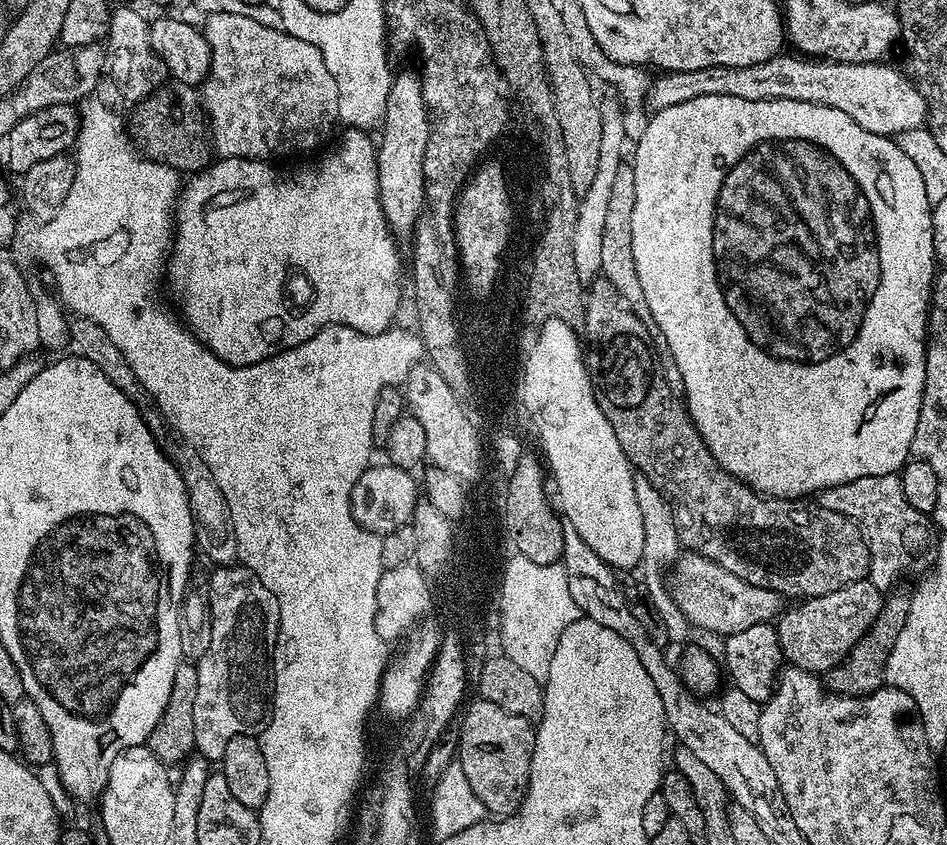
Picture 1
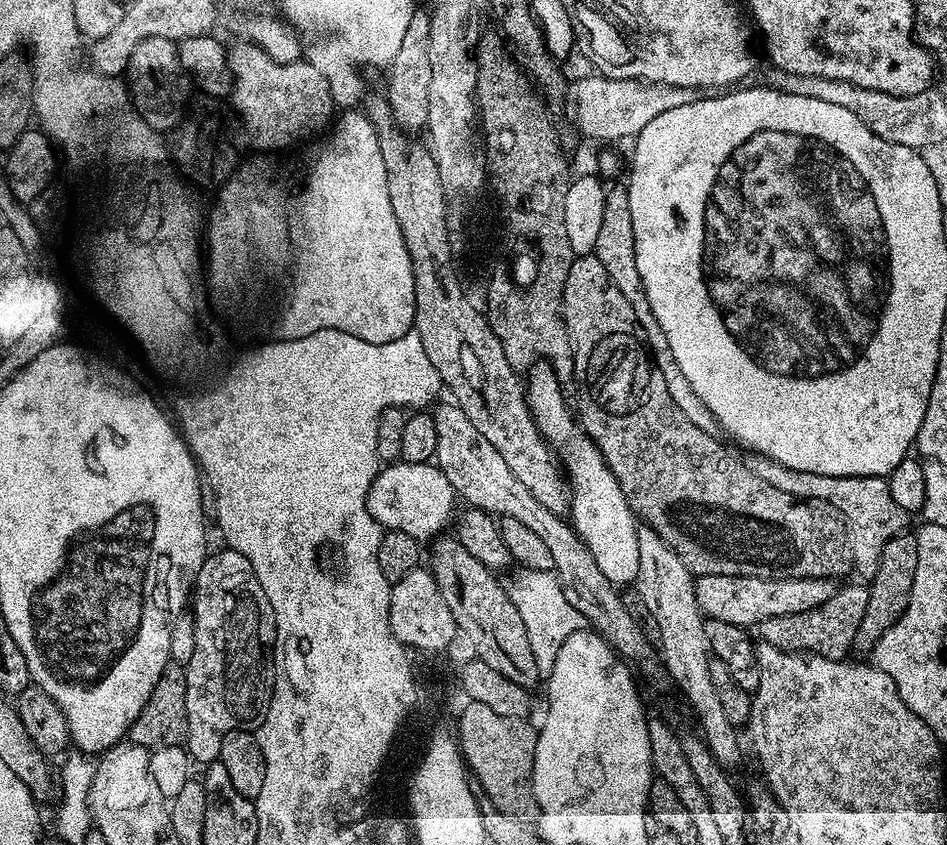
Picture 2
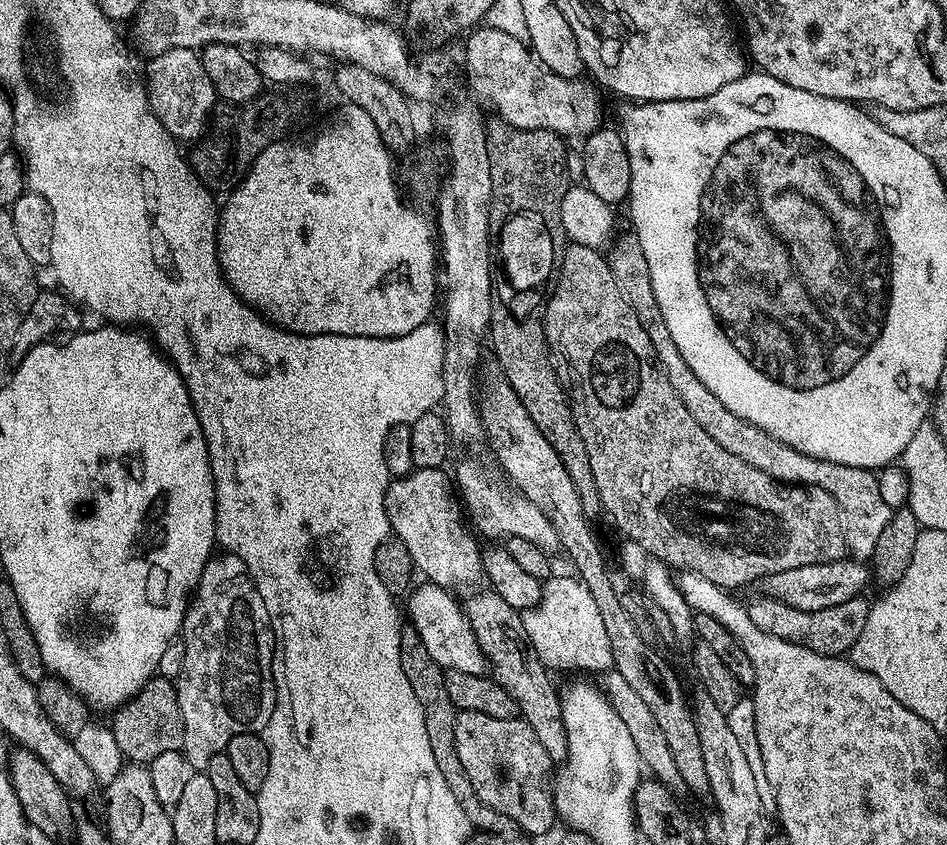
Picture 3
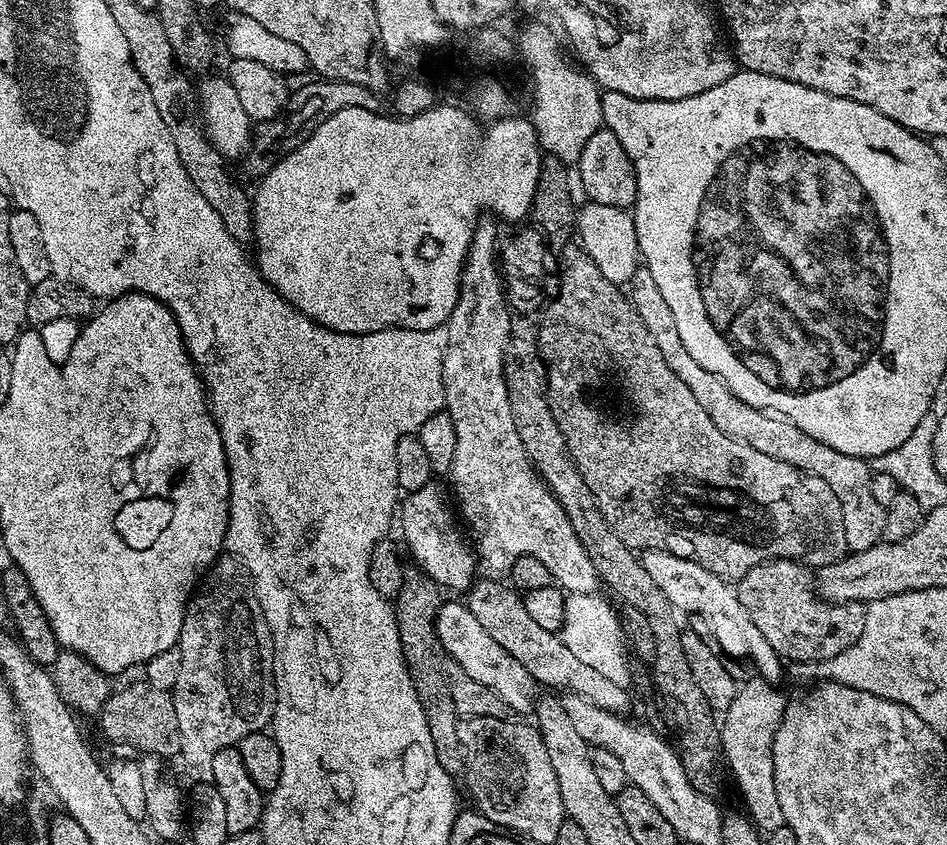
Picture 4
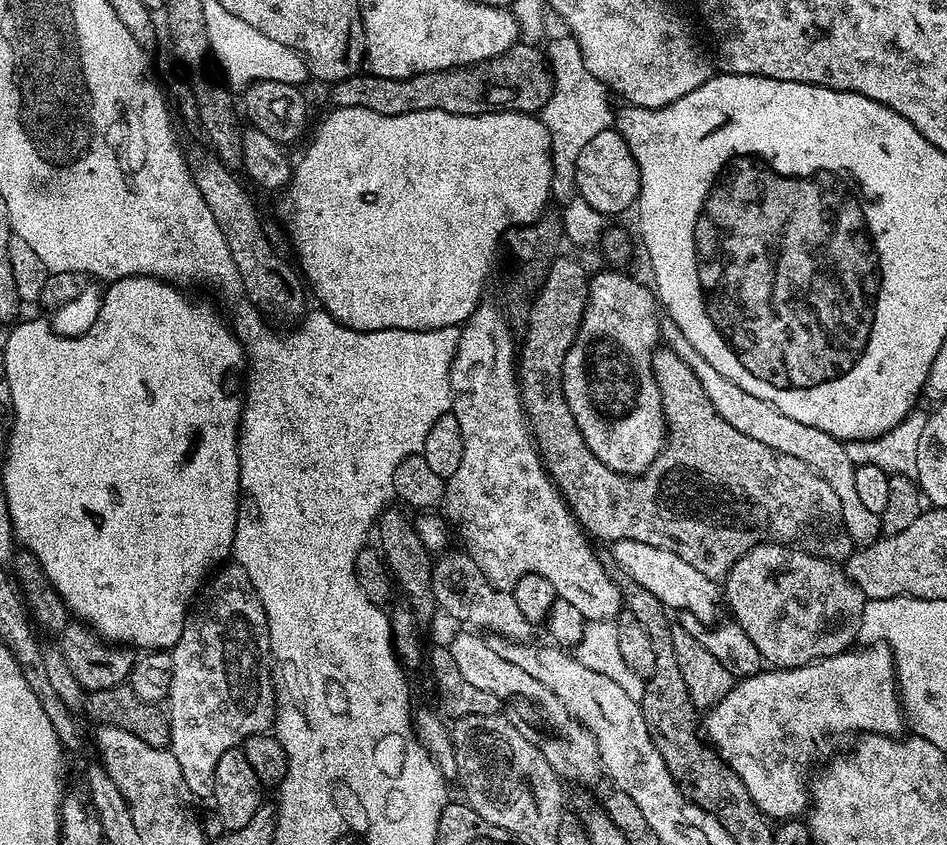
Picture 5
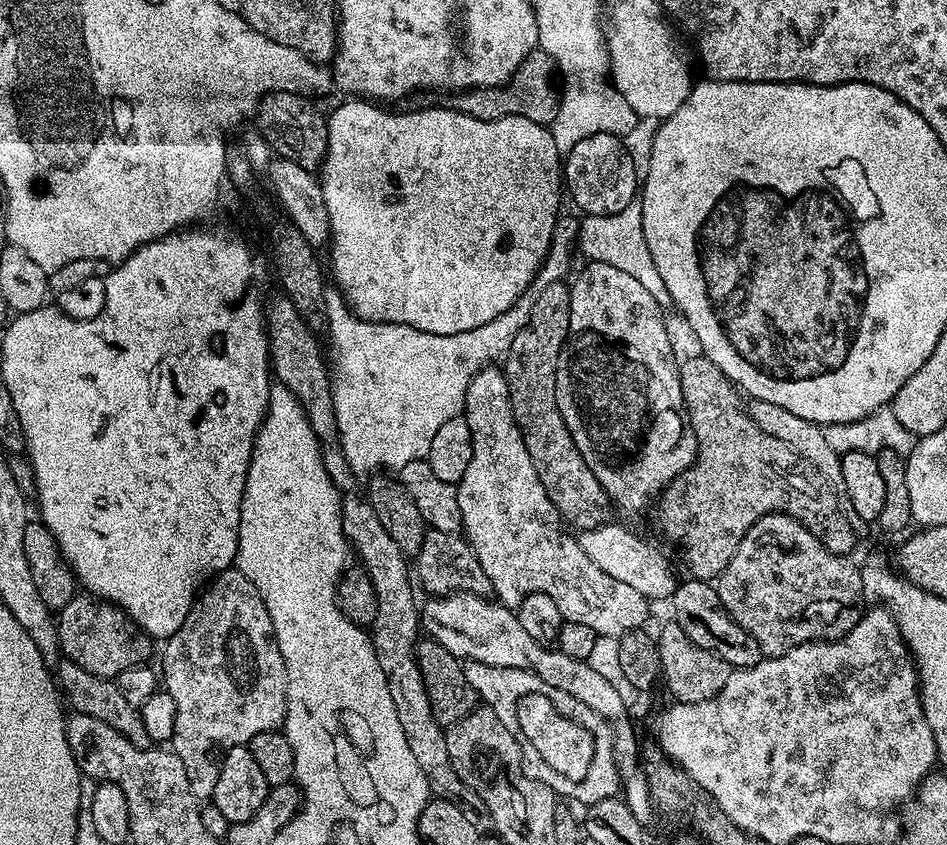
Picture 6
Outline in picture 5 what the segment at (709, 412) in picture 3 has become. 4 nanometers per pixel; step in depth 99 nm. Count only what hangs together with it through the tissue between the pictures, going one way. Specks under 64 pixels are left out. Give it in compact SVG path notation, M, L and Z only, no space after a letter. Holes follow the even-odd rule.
M661 319L660 339L694 372L694 378L702 382L702 390L706 398L710 398L710 406L714 406L714 410L718 410L718 414L722 414L722 418L726 418L726 422L730 422L730 426L738 430L738 434L746 434L762 442L762 446L770 446L776 452L790 454L790 458L798 458L798 462L806 462L810 470L817 472L828 483L830 490L838 494L838 502L842 506L842 518L846 522L846 530L850 534L853 545L873 544L875 540L880 539L882 535L880 516L870 514L870 510L866 510L866 506L862 506L861 500L858 499L854 487L856 465L850 462L850 454L846 454L845 441L835 440L833 436L826 434L826 430L818 430L814 426L797 422L794 418L786 418L786 414L782 414L778 406L762 398L754 398L754 394L746 394L746 390L742 390L738 382L730 382L726 374L714 370L714 366L710 366L710 362L706 362L706 358L702 358L702 354L698 354L694 346L690 346L690 342L684 337L682 330L678 330L674 321Z

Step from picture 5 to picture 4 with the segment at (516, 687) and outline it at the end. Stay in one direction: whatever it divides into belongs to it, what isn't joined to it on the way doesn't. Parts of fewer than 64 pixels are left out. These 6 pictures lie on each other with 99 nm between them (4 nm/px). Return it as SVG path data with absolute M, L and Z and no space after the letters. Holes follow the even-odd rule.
M441 603L436 615L436 633L447 659L458 662L458 666L462 666L462 670L466 670L470 678L482 682L482 686L490 686L490 690L494 690L494 694L498 694L498 698L502 698L502 702L506 702L513 713L533 711L532 675L525 670L522 662L506 654L506 650L502 650L502 646L498 646L498 642L494 642L494 638L486 634L486 630L479 625L478 618L470 614L467 603Z

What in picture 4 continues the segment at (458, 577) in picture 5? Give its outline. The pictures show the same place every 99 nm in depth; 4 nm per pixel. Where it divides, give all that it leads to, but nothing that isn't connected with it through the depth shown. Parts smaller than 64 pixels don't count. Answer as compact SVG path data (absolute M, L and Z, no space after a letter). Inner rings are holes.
M480 578L466 593L470 614L478 618L478 623L486 630L486 634L490 634L490 638L494 638L494 642L498 642L498 646L502 646L506 654L522 662L522 666L532 675L537 685L545 684L548 687L545 689L577 696L607 712L627 713L627 708L632 704L631 698L628 697L629 689L618 682L610 682L610 678L586 666L586 662L580 661L564 645L564 641L557 633L542 630L542 626L538 626L538 622L534 622L534 618L530 618L530 613L526 611L523 595L507 583L504 583L505 585L500 583L504 582L496 578Z

